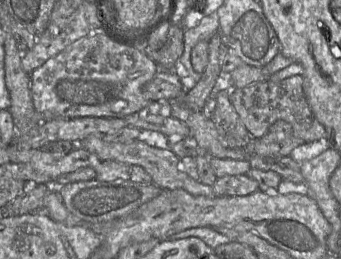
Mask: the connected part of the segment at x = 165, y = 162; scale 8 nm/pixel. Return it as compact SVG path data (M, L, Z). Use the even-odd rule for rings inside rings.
M91 135L78 144L101 160L111 160L127 164L129 166L140 166L151 176L154 185L162 190L183 189L194 196L212 198L216 196L211 186L205 185L189 177L180 167L180 159L170 149L159 149L149 146L142 140L134 140L128 143L110 143L103 140L100 135Z

